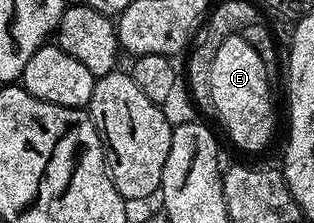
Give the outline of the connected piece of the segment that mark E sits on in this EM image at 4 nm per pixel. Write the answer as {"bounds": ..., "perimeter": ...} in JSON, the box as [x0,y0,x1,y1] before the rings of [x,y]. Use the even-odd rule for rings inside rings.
{"bounds":[212,34,274,152],"perimeter":[[[235,34],[226,39],[216,50],[216,58],[212,58],[212,102],[217,119],[222,119],[230,140],[238,148],[246,152],[258,152],[274,136],[274,100],[270,97],[272,81],[264,70],[264,62],[260,62],[260,54],[248,46],[241,34]]]}

